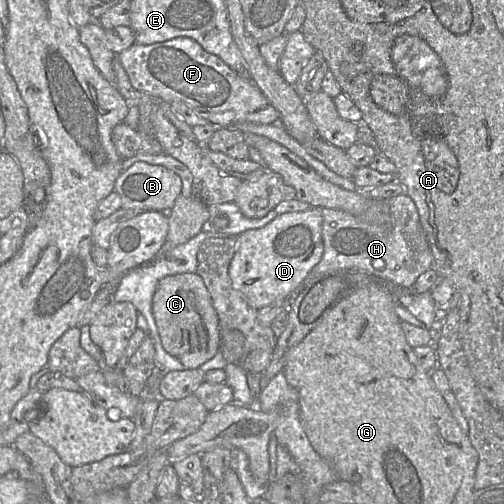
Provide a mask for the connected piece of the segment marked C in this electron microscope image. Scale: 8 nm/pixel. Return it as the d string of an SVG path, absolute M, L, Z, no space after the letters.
M197 272L163 278L153 295L152 309L163 348L185 368L199 368L220 349L218 316L204 281Z

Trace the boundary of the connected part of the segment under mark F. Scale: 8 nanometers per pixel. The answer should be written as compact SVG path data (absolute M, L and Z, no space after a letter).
M176 37L149 45L134 43L116 57L133 88L169 104L182 101L215 127L232 127L245 122L279 124L278 111L249 77L239 75L192 38Z

